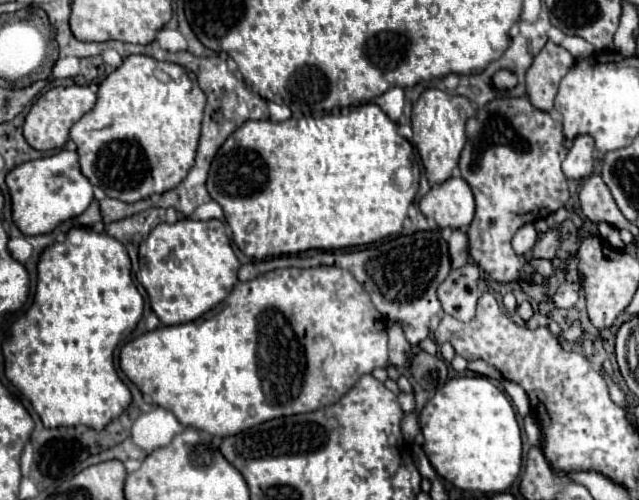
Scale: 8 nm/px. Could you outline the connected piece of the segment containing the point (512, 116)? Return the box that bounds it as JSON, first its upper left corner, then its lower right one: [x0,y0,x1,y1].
[459,97,569,283]

